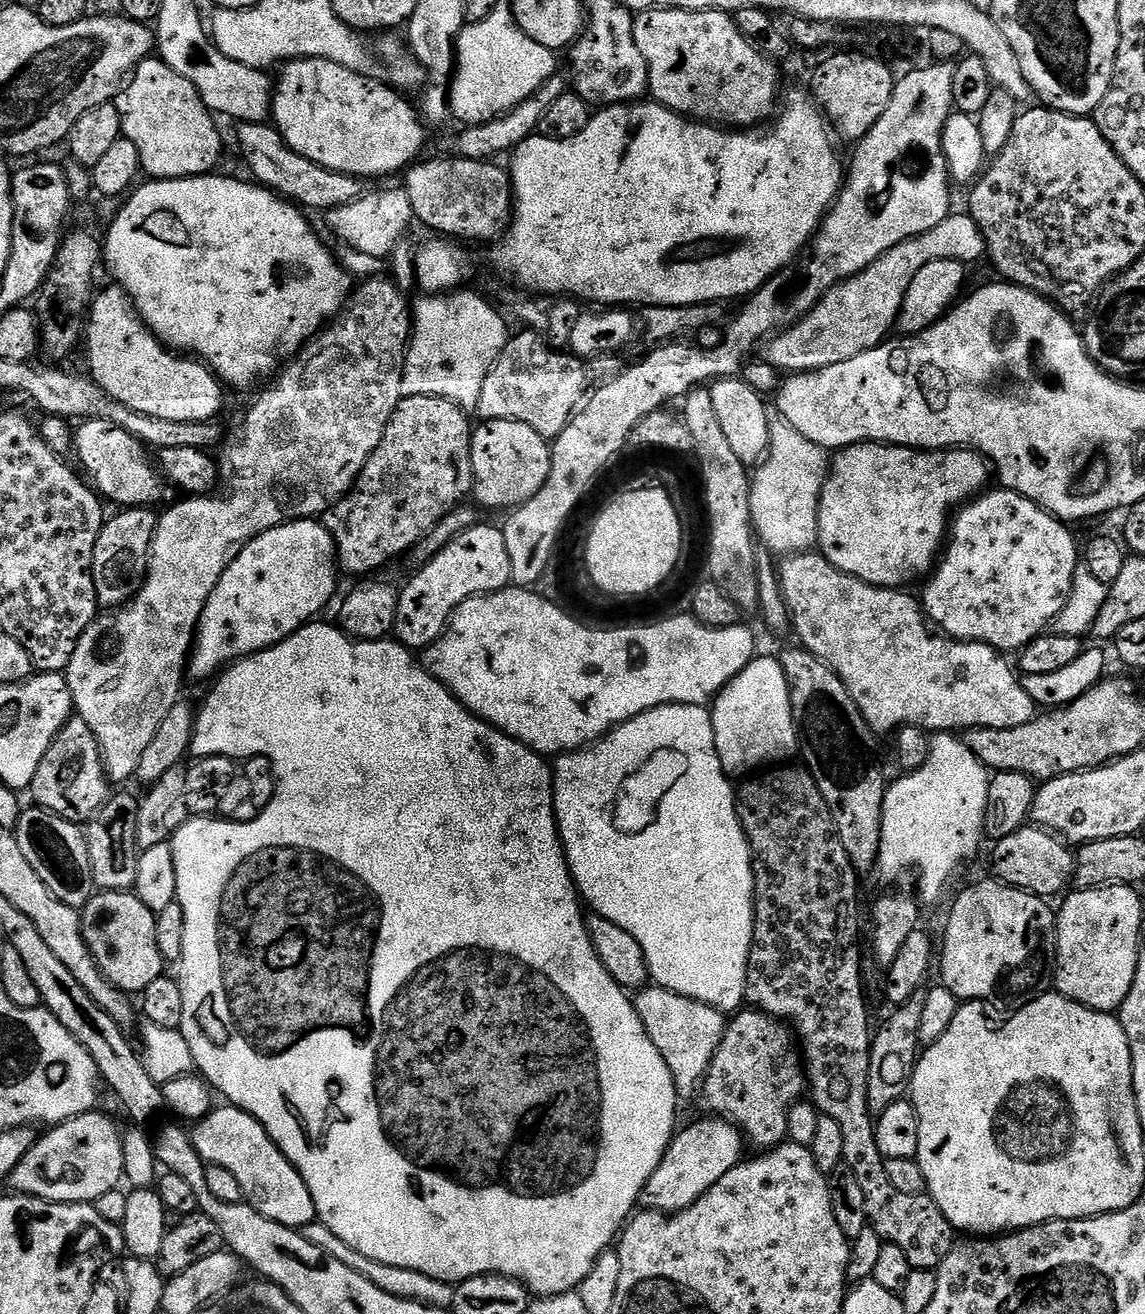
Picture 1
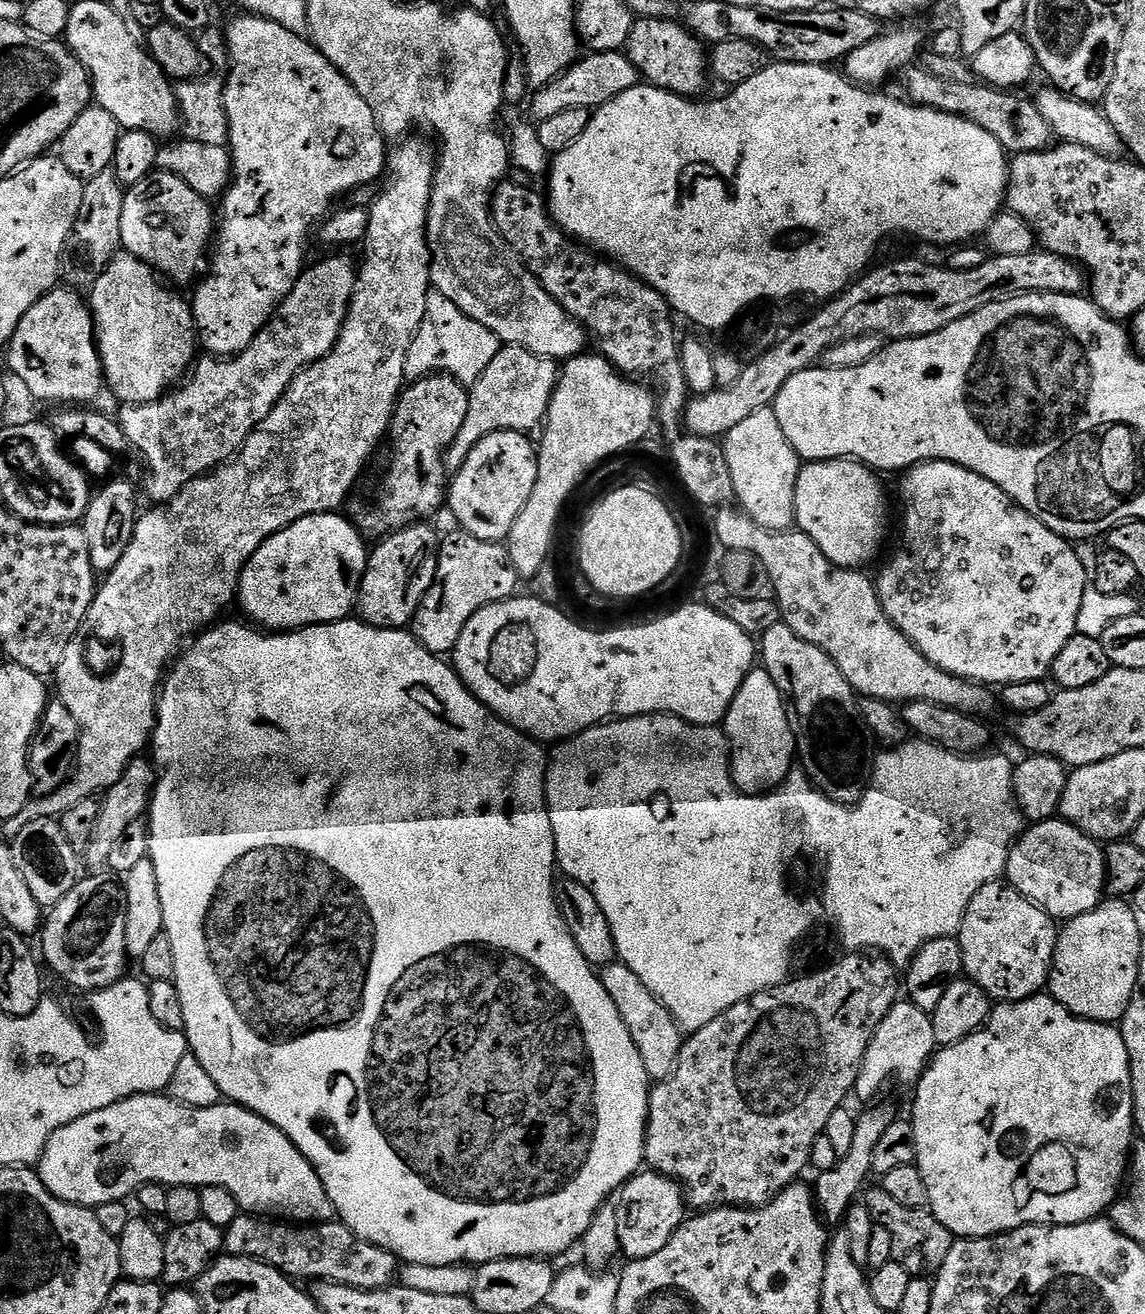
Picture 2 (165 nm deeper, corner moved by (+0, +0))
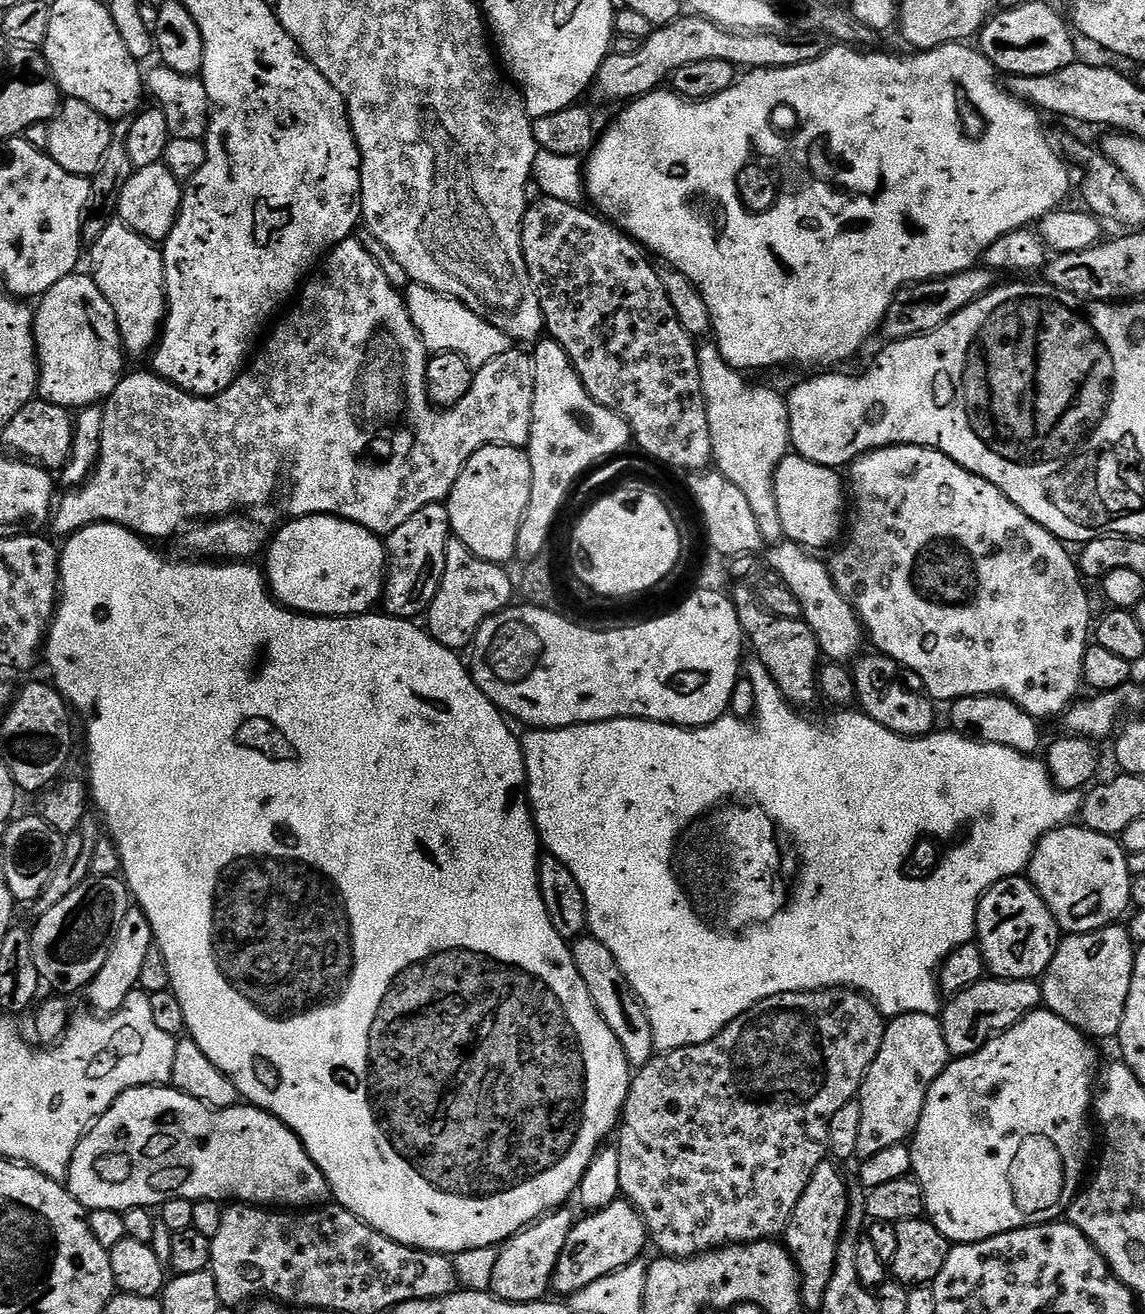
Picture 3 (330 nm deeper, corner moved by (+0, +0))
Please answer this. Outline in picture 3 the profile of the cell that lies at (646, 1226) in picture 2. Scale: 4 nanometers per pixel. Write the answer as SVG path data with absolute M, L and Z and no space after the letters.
M617 1198L610 1206L595 1209L585 1220L577 1219L573 1223L570 1238L566 1238L566 1246L562 1246L558 1266L552 1275L551 1291L557 1292L560 1298L568 1298L564 1296L572 1296L575 1292L583 1293L591 1289L598 1278L606 1278L641 1259L645 1255L644 1247L649 1244L648 1227L644 1225L640 1211L628 1200Z

